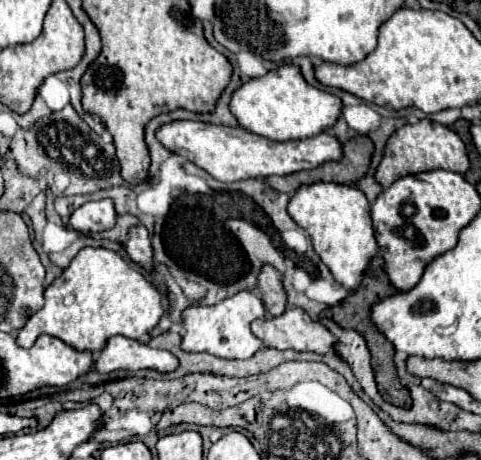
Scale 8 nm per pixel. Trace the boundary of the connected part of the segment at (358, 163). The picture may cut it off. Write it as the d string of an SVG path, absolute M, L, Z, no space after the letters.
M358 135L352 141L344 143L342 161L330 161L312 171L292 173L288 177L268 177L266 181L272 189L282 191L282 193L294 193L302 185L312 185L318 181L354 185L356 181L366 177L372 155L374 155L374 143L368 137Z

